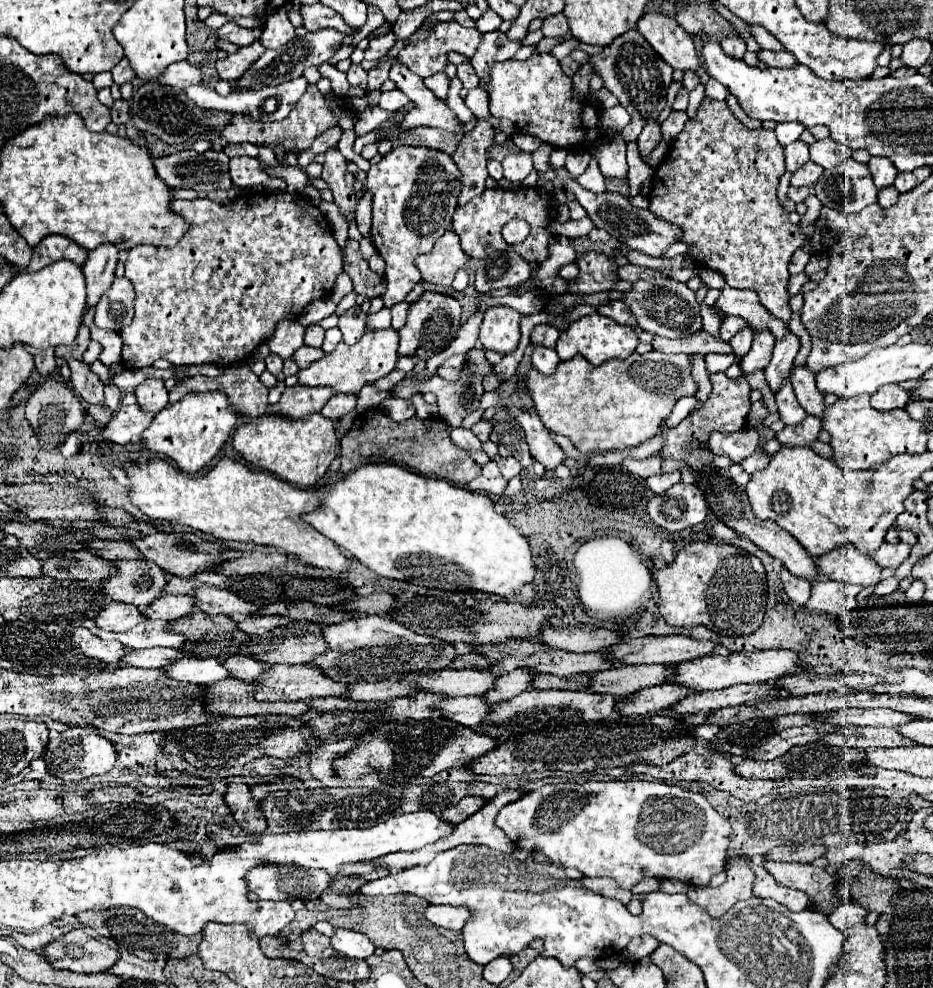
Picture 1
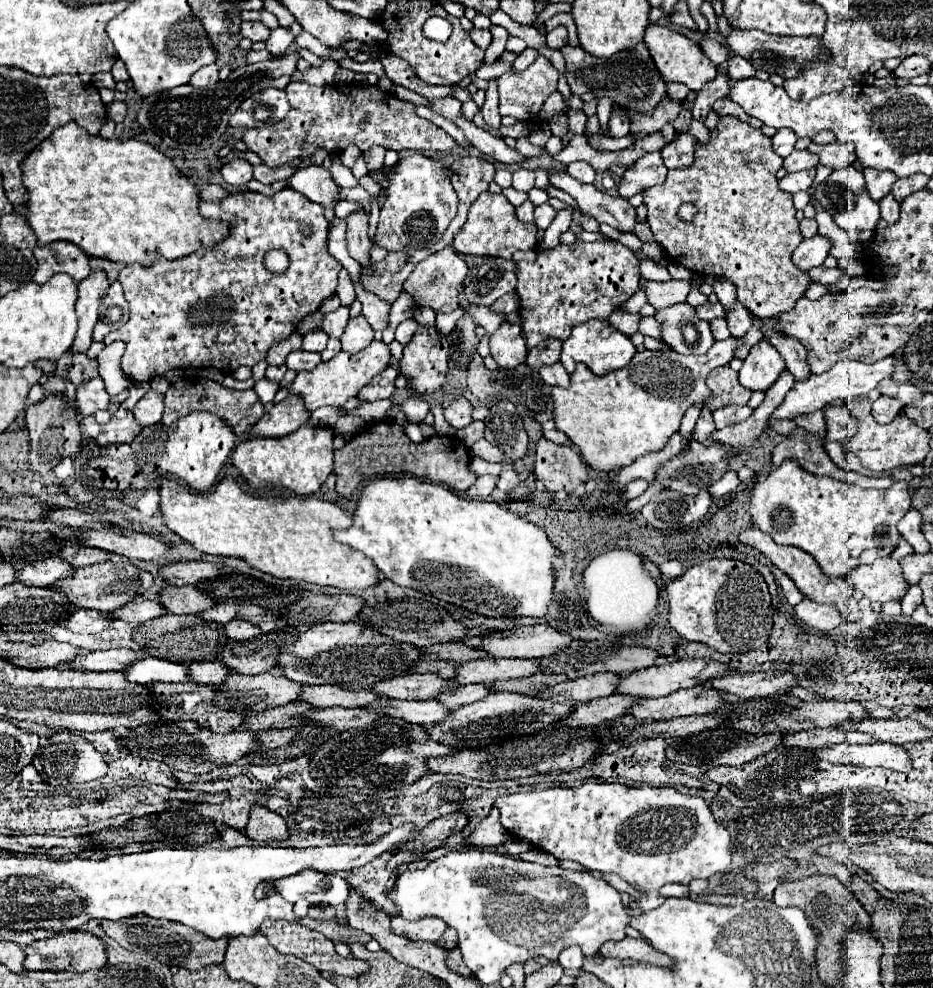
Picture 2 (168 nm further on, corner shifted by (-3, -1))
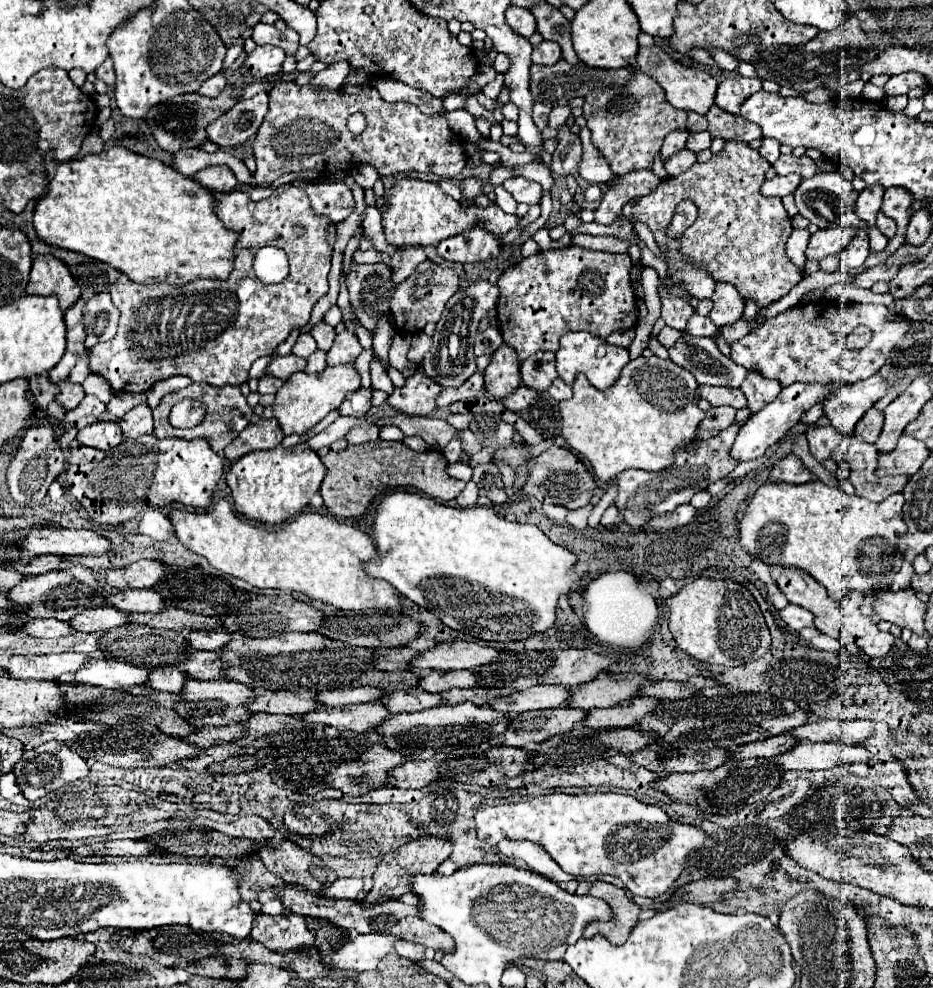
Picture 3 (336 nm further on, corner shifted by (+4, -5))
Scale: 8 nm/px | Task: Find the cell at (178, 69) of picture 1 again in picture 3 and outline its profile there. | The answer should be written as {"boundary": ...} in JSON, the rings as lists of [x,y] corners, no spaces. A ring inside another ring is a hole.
{"boundary":[[[218,72],[218,76],[212,76],[210,80],[206,80],[206,84],[202,84],[198,94],[208,96],[208,98],[216,98],[224,88],[226,88],[226,76],[224,76],[224,72]]]}

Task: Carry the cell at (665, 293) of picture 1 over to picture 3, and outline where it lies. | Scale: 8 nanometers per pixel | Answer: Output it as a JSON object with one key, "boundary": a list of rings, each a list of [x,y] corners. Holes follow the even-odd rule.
{"boundary":[[[684,334],[674,348],[668,350],[670,360],[690,370],[698,384],[740,388],[746,380],[748,370],[738,366],[734,360],[724,358],[712,338],[696,338]]]}

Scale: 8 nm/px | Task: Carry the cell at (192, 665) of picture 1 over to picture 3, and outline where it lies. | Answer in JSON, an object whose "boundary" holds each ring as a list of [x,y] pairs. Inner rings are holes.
{"boundary":[[[102,658],[102,660],[92,660],[84,664],[74,674],[74,682],[90,684],[90,686],[104,686],[104,688],[122,688],[122,686],[144,684],[146,672],[148,672],[146,668],[138,668],[122,660]]]}

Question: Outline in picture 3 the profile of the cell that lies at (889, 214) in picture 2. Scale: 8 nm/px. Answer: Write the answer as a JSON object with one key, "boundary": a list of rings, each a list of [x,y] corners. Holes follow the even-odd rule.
{"boundary":[[[882,212],[878,214],[876,226],[878,226],[878,228],[880,228],[880,232],[882,232],[884,236],[888,236],[888,238],[892,238],[892,236],[896,234],[896,224],[894,224],[894,220],[890,220],[888,216],[882,216]]]}

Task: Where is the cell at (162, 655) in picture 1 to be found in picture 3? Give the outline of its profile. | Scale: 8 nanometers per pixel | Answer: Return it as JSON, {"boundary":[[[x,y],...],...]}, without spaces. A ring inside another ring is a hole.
{"boundary":[[[48,654],[48,656],[10,656],[4,666],[6,676],[20,680],[60,680],[72,676],[86,664],[84,654]]]}

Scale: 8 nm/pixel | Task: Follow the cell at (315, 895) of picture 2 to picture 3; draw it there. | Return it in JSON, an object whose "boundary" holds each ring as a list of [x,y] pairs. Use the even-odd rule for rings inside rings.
{"boundary":[[[338,878],[334,884],[330,884],[328,890],[316,892],[318,896],[330,896],[330,898],[346,898],[346,900],[360,900],[362,898],[362,880],[360,878]]]}

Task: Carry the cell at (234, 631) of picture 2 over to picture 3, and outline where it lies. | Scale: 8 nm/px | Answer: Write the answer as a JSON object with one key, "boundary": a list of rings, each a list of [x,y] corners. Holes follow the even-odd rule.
{"boundary":[[[202,630],[200,632],[188,632],[186,640],[190,642],[192,650],[214,652],[214,650],[222,648],[222,644],[230,642],[230,632],[222,632],[222,630],[216,630],[216,632],[202,632]]]}

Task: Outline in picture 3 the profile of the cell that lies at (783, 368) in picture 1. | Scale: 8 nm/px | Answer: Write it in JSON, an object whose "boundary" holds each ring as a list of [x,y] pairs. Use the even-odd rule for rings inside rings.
{"boundary":[[[734,424],[726,430],[722,430],[716,438],[702,440],[690,448],[690,452],[678,452],[674,464],[666,468],[666,472],[642,472],[642,470],[626,470],[616,478],[618,484],[618,496],[614,500],[614,506],[620,510],[626,524],[632,528],[646,526],[648,520],[652,520],[658,514],[672,512],[680,504],[688,504],[690,498],[706,490],[712,482],[724,478],[730,474],[736,464],[730,460],[730,448],[734,444],[734,436],[738,434],[740,424]]]}

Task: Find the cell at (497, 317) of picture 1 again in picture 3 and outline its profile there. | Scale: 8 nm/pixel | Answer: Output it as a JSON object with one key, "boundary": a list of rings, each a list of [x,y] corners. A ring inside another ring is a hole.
{"boundary":[[[502,344],[494,352],[492,362],[484,372],[484,382],[488,394],[492,394],[496,400],[510,396],[518,386],[522,386],[520,362],[508,344]]]}

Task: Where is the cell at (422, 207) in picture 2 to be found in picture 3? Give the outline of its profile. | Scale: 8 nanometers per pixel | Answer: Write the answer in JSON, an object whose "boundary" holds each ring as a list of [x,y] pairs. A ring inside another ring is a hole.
{"boundary":[[[400,178],[396,186],[392,186],[388,194],[388,206],[382,214],[382,226],[386,240],[398,248],[404,246],[436,246],[438,242],[472,230],[474,226],[482,226],[488,232],[502,236],[510,228],[520,222],[518,216],[510,216],[502,212],[496,204],[490,206],[462,206],[448,194],[444,194],[436,184],[422,182],[416,178]]]}

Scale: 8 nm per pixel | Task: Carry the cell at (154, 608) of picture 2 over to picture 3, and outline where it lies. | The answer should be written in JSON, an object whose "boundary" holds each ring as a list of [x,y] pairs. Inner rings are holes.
{"boundary":[[[106,606],[106,608],[90,608],[90,610],[80,612],[78,616],[70,618],[72,630],[86,632],[86,634],[106,632],[106,630],[122,626],[126,622],[128,622],[126,614],[118,612],[116,608],[110,608],[110,606]]]}

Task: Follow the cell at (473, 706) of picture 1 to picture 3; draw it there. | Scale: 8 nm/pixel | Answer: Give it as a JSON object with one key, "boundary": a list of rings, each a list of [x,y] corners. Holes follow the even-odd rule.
{"boundary":[[[366,702],[366,704],[350,704],[350,706],[338,706],[338,708],[318,708],[300,718],[312,724],[332,726],[340,732],[342,730],[364,732],[378,726],[378,722],[382,722],[386,716],[388,716],[386,708],[382,708],[376,702]]]}

